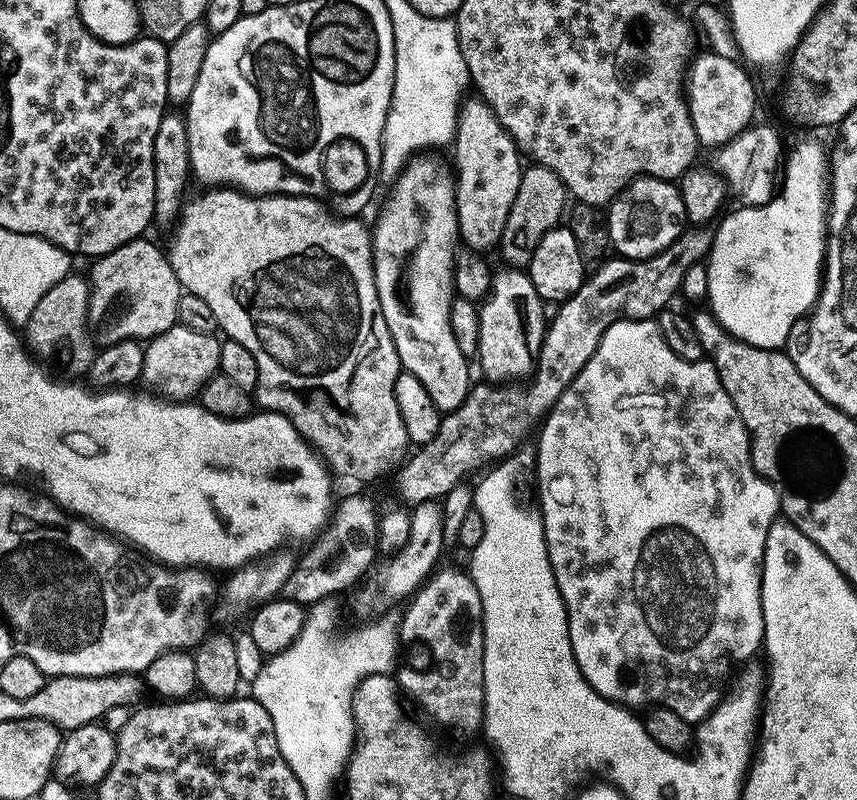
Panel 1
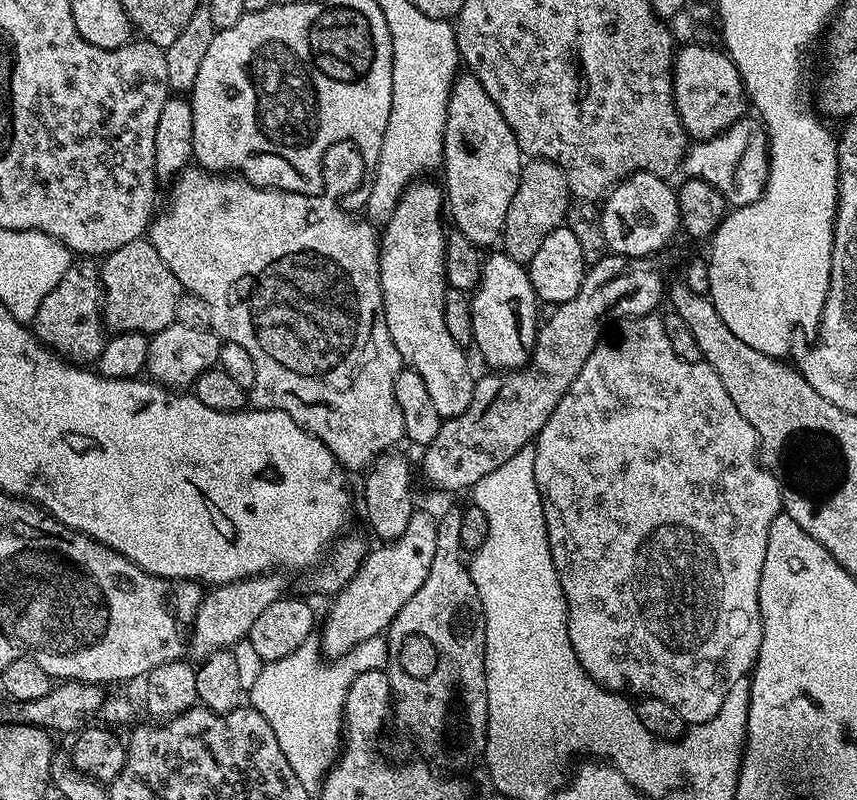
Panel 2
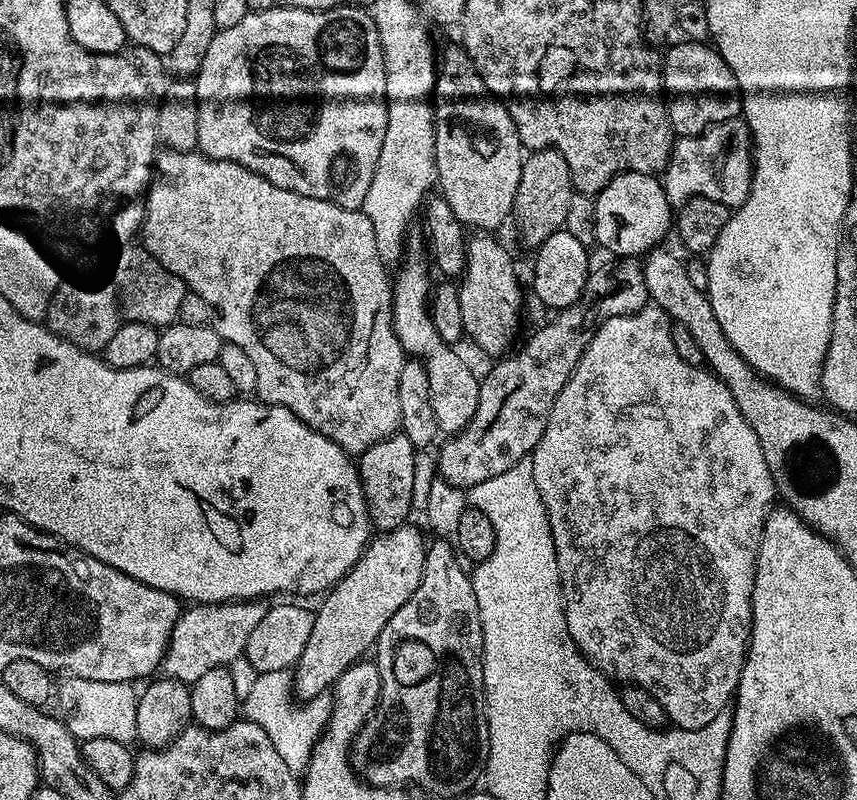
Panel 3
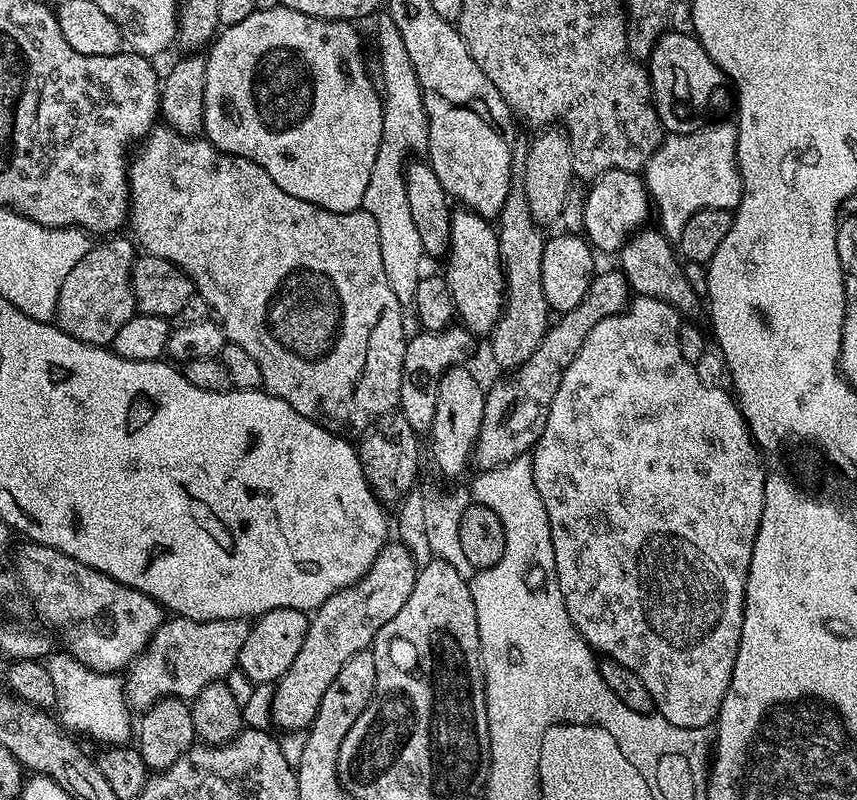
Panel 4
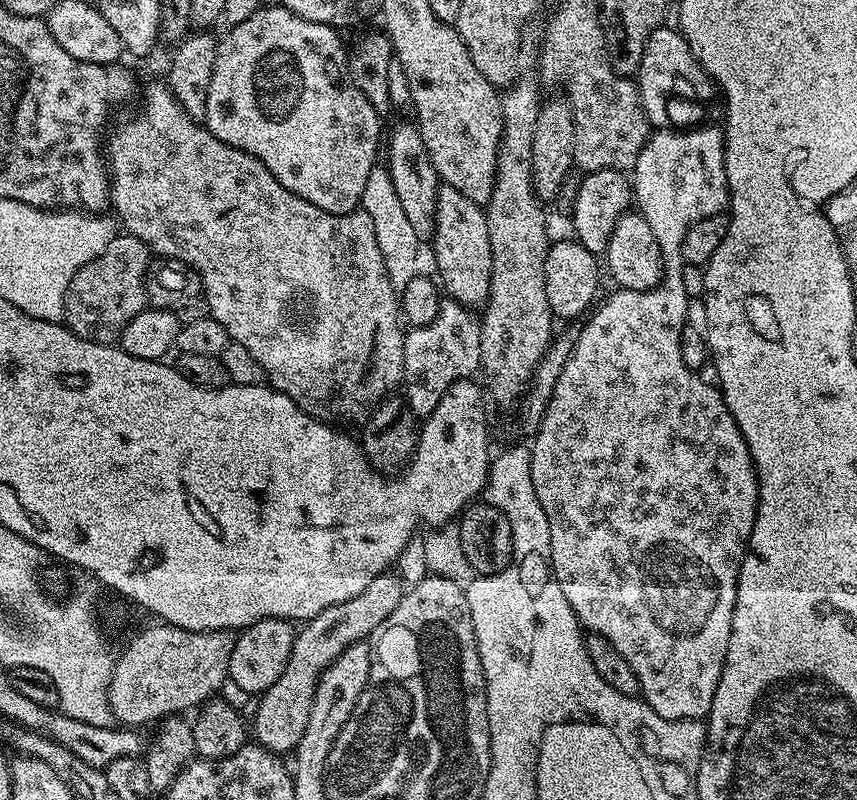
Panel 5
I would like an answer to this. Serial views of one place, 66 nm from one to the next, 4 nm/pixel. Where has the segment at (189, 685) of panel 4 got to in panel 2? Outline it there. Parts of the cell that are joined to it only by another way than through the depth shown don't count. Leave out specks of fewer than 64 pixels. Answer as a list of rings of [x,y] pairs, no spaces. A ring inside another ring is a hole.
[[[279,571],[267,574],[247,576],[244,580],[235,580],[233,584],[213,587],[200,602],[195,621],[190,629],[190,652],[196,658],[203,658],[218,648],[231,649],[247,637],[250,626],[262,615],[262,610],[273,602],[278,602],[284,595],[284,580]]]

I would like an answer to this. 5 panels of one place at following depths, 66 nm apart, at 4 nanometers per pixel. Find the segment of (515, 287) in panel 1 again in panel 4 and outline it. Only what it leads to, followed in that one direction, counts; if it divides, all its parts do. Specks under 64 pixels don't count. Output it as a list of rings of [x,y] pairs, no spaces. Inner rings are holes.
[[[467,210],[453,215],[450,226],[450,242],[446,263],[446,279],[450,294],[456,303],[457,317],[473,337],[487,337],[495,328],[496,320],[504,313],[504,266],[498,262],[496,232],[490,230],[489,221]]]

